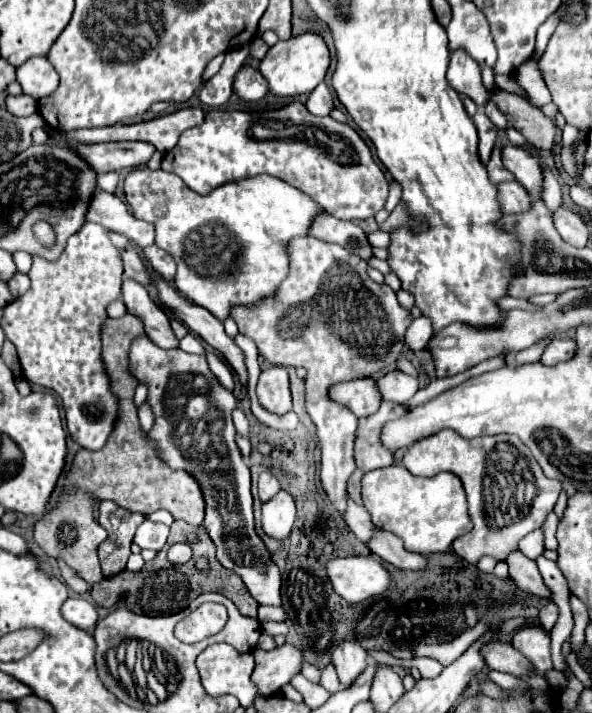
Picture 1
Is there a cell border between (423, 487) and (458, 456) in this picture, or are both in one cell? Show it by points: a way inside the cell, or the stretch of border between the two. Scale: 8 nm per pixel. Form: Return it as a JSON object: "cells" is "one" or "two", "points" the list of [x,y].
{"cells":"two","points":[[400,461],[411,474],[420,477],[431,477],[444,471],[459,476],[466,492],[468,511],[471,518]]}

